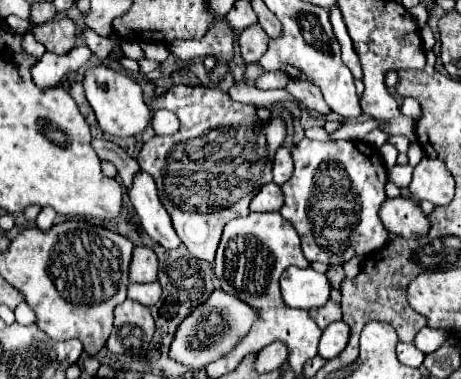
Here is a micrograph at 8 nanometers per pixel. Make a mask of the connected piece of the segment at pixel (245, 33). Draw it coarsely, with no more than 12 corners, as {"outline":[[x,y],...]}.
{"outline":[[255,23],[239,33],[241,57],[257,63],[269,37]]}

